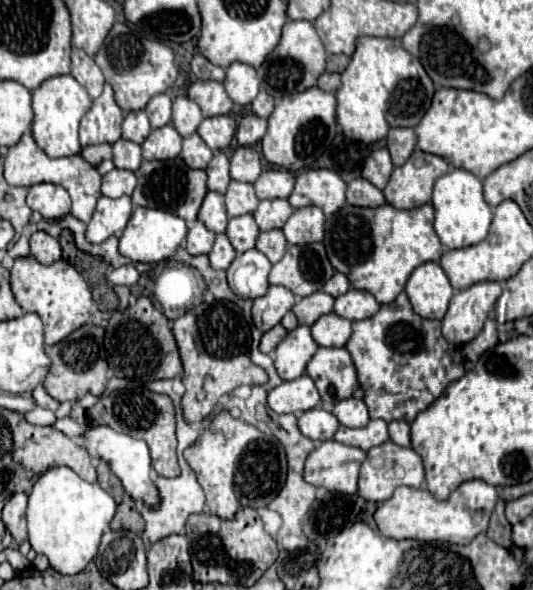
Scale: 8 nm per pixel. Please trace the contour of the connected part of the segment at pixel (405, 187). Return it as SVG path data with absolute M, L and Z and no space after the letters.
M415 150L403 166L393 168L393 174L383 190L387 204L393 208L417 208L429 204L435 180L447 170L449 166L443 158Z

